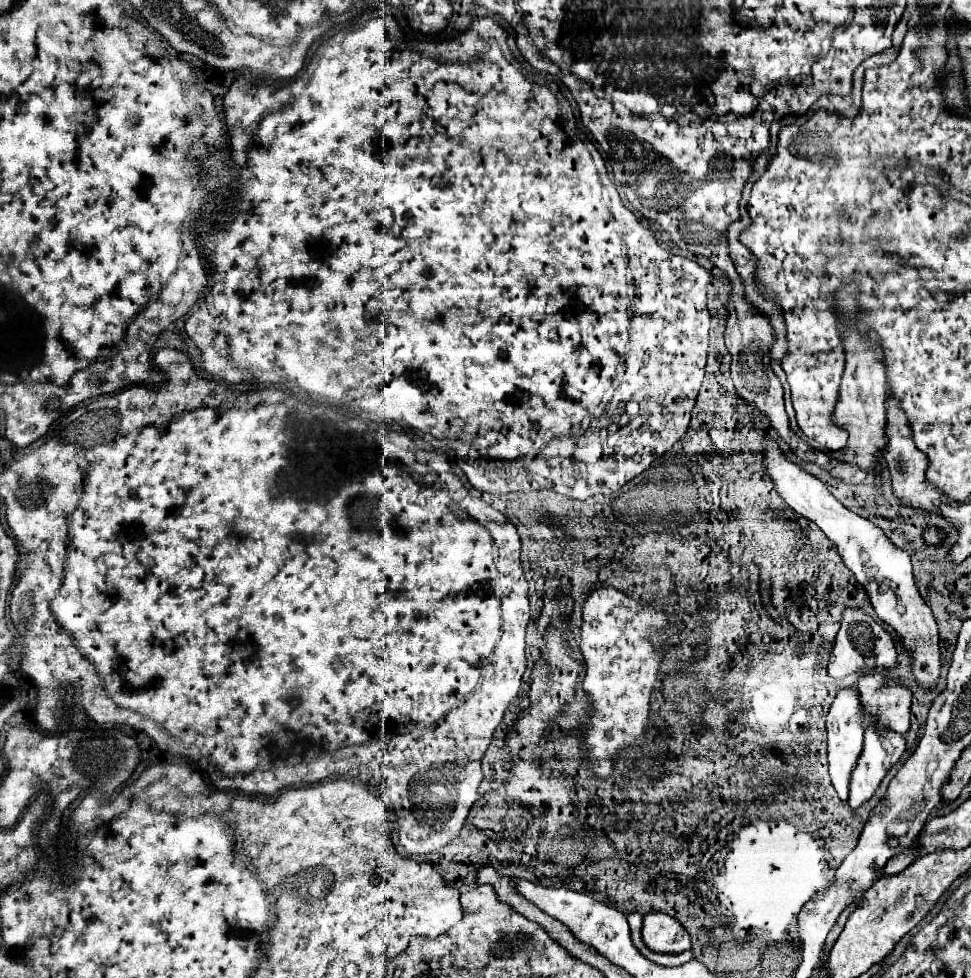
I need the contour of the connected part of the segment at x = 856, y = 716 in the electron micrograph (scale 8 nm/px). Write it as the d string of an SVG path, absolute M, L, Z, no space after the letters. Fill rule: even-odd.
M841 690L837 698L833 700L829 714L827 714L827 746L829 746L829 774L833 788L841 802L849 800L849 778L853 774L853 766L857 766L857 758L861 756L861 746L863 746L863 730L865 730L865 720L861 716L861 704L859 704L859 694L857 690Z

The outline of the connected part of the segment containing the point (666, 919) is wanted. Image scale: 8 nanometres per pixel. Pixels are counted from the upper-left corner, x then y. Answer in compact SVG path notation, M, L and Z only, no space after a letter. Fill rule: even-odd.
M647 914L643 918L643 942L659 954L681 954L691 950L687 930L667 914Z

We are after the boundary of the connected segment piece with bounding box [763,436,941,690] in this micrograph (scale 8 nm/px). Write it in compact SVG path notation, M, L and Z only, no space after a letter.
M765 436L763 444L763 466L767 468L767 474L771 476L775 490L779 492L783 502L797 514L815 522L837 546L839 554L845 560L845 566L855 574L859 586L865 588L865 592L869 594L877 616L895 632L901 648L911 656L911 674L917 686L921 686L923 690L933 690L939 684L941 670L937 622L931 614L931 608L923 602L915 586L909 554L895 548L887 540L883 530L877 528L873 522L847 510L819 478L805 472L799 464L787 460L787 456L779 450L777 442L771 436Z

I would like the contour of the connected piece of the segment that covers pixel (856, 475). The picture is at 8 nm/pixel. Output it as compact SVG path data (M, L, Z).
M839 462L837 468L829 468L829 472L845 482L851 482L851 484L857 484L857 482L863 482L865 480L865 470L861 470L859 466L853 466L849 462Z

